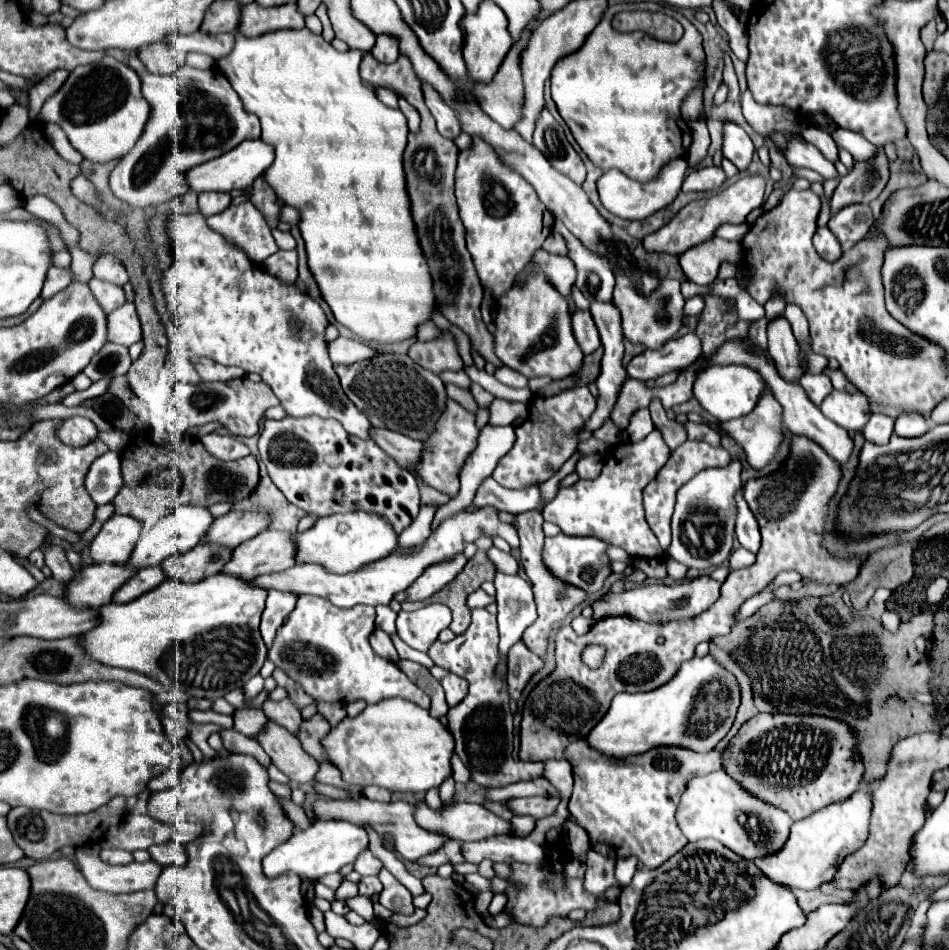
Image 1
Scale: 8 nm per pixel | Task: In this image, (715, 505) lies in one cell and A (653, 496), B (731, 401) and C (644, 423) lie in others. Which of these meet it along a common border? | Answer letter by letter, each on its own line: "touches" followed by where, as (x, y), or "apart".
A: touches (676, 497)
B: apart
C: apart

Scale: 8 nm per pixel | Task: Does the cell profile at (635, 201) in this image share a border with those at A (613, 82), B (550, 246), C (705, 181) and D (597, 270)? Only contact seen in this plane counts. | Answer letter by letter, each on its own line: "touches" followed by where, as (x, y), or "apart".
A: touches (643, 180)
B: apart
C: touches (682, 182)
D: apart

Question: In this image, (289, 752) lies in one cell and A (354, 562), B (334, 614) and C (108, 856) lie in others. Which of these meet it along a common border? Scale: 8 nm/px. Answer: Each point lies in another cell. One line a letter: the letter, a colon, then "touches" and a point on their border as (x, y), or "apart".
A: apart
B: apart
C: apart

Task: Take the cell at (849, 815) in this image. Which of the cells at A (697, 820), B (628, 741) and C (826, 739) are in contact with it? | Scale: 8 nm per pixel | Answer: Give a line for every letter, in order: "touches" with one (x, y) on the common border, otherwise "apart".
A: touches (781, 848)
B: apart
C: touches (831, 803)

